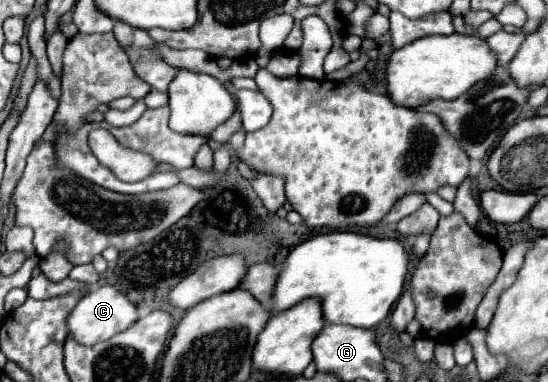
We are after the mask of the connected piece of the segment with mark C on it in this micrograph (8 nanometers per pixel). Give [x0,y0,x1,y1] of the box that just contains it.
[67,286,139,344]

